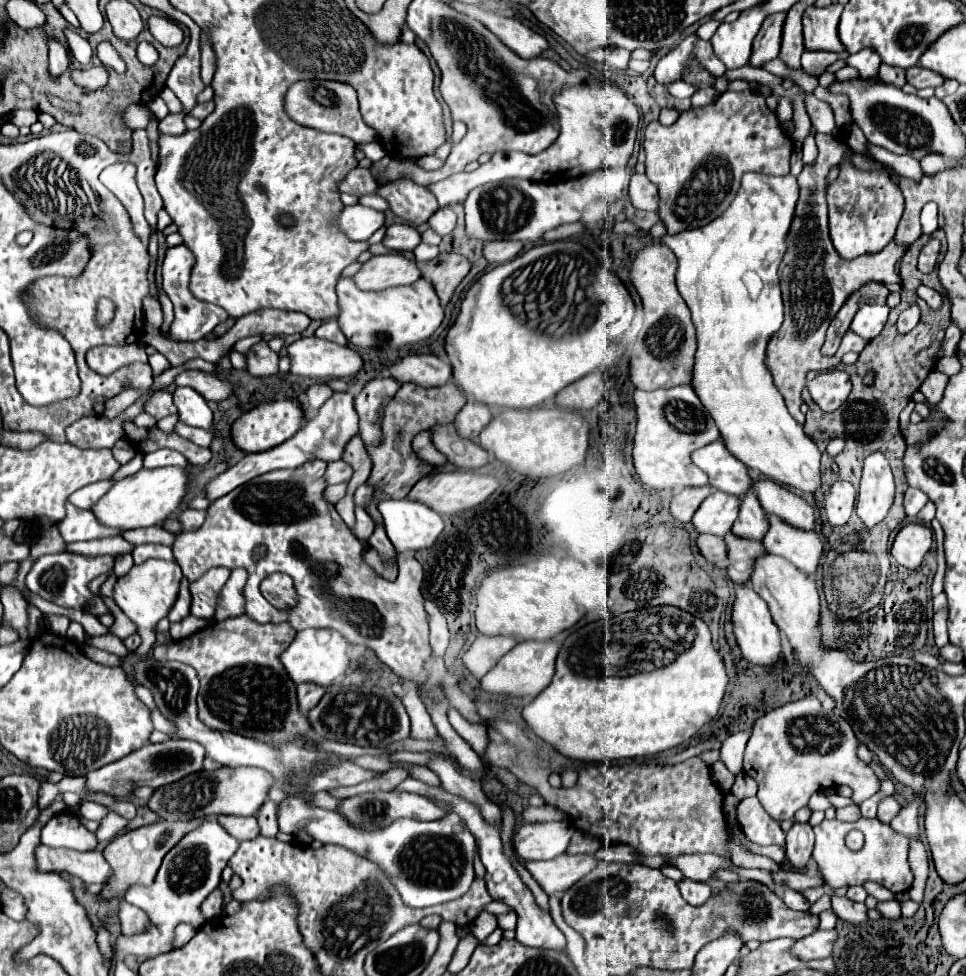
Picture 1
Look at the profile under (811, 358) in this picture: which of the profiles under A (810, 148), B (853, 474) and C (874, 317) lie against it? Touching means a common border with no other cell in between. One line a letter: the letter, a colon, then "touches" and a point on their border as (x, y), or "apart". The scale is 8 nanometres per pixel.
A: touches (817, 151)
B: touches (898, 263)
C: touches (859, 334)

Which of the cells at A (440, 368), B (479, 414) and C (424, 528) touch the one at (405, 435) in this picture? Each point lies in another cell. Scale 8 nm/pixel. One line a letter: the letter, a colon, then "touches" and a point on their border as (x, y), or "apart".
A: touches (425, 386)
B: touches (459, 409)
C: touches (397, 498)

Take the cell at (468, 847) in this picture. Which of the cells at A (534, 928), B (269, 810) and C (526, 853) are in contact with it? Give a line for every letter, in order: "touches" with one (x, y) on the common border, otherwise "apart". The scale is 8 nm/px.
A: touches (467, 828)
B: touches (277, 817)
C: apart

